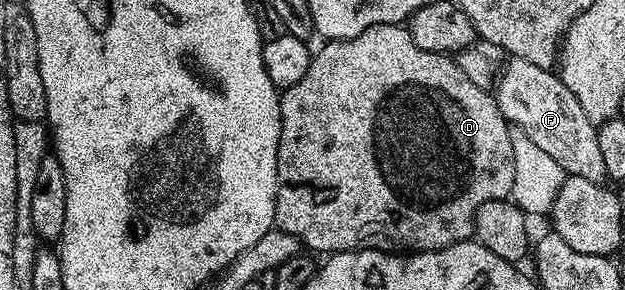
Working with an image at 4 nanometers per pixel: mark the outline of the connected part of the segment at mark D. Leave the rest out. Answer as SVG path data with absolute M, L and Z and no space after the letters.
M398 23L373 25L369 29L365 29L365 33L357 33L357 37L332 39L324 42L322 45L324 47L321 48L320 51L316 50L314 54L312 54L311 64L309 65L309 70L305 72L305 77L301 77L301 81L297 81L297 85L286 88L279 97L279 108L281 109L281 141L277 145L277 177L279 178L279 188L275 194L275 227L299 240L300 244L311 253L316 253L315 251L327 251L323 253L334 253L337 251L414 253L417 251L440 251L449 245L468 242L475 233L477 209L481 209L481 205L485 205L485 201L508 198L513 189L515 162L513 161L512 142L510 140L511 127L505 116L501 113L501 109L495 104L494 94L486 87L473 85L473 81L469 81L469 77L465 77L465 73L461 73L458 62L456 62L450 54L438 55L437 53L429 53L425 49L420 49L420 47L413 42L413 37L407 32L406 26Z

